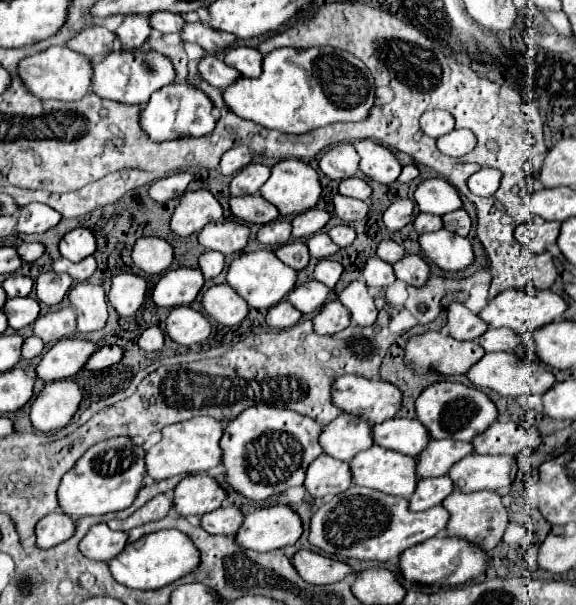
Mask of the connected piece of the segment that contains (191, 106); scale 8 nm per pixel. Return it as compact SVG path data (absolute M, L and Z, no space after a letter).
M172 83L172 85L158 89L156 93L152 93L150 101L140 111L140 125L150 135L152 141L168 141L168 139L176 139L176 137L208 135L216 125L214 105L202 89L196 89L188 83L184 83L184 85Z

